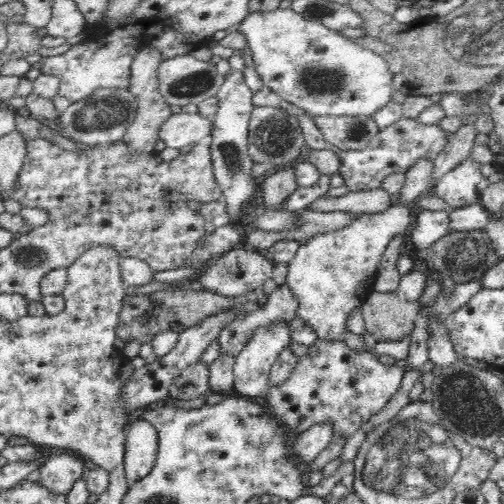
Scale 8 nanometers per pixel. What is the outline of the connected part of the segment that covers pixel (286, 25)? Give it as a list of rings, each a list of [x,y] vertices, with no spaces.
[[[290,7],[249,13],[238,30],[247,35],[252,64],[264,86],[312,118],[373,115],[396,91],[386,59],[339,30],[305,19]]]

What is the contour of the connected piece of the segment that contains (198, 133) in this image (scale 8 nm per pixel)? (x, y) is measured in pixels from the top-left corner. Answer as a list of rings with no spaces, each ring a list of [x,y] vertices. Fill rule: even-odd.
[[[183,111],[173,114],[162,124],[160,140],[175,149],[209,141],[213,124],[213,118],[200,112],[191,114]]]

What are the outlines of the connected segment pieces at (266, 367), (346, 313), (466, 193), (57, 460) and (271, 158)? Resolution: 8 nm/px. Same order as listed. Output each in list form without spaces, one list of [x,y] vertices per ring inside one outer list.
[[[282,319],[256,327],[240,352],[235,356],[232,394],[240,394],[253,399],[263,396],[269,388],[268,378],[271,367],[276,363],[280,352],[288,348],[291,341],[290,323]]]
[[[430,157],[416,159],[410,168],[407,168],[400,197],[396,199],[390,210],[384,213],[352,213],[352,222],[346,226],[337,227],[337,230],[326,234],[316,234],[299,247],[296,257],[289,263],[286,284],[299,301],[297,317],[304,320],[321,341],[344,342],[348,334],[348,318],[373,291],[376,270],[380,266],[386,246],[395,236],[404,235],[407,227],[412,223],[415,212],[409,210],[409,204],[427,192],[432,170],[434,170],[434,161]]]
[[[472,157],[468,158],[454,170],[441,175],[431,193],[454,209],[480,202],[477,186],[483,177],[481,167]]]
[[[61,451],[40,466],[39,481],[54,494],[67,495],[84,475],[86,466],[86,461],[79,456]]]
[[[255,106],[249,120],[247,149],[253,164],[270,164],[272,168],[280,169],[293,166],[304,159],[302,146],[305,144],[302,129],[293,116],[286,111],[274,107]]]

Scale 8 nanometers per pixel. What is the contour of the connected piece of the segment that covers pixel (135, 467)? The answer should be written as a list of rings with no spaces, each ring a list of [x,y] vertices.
[[[133,419],[127,430],[125,447],[124,466],[130,486],[153,469],[159,450],[156,427],[147,420]]]

